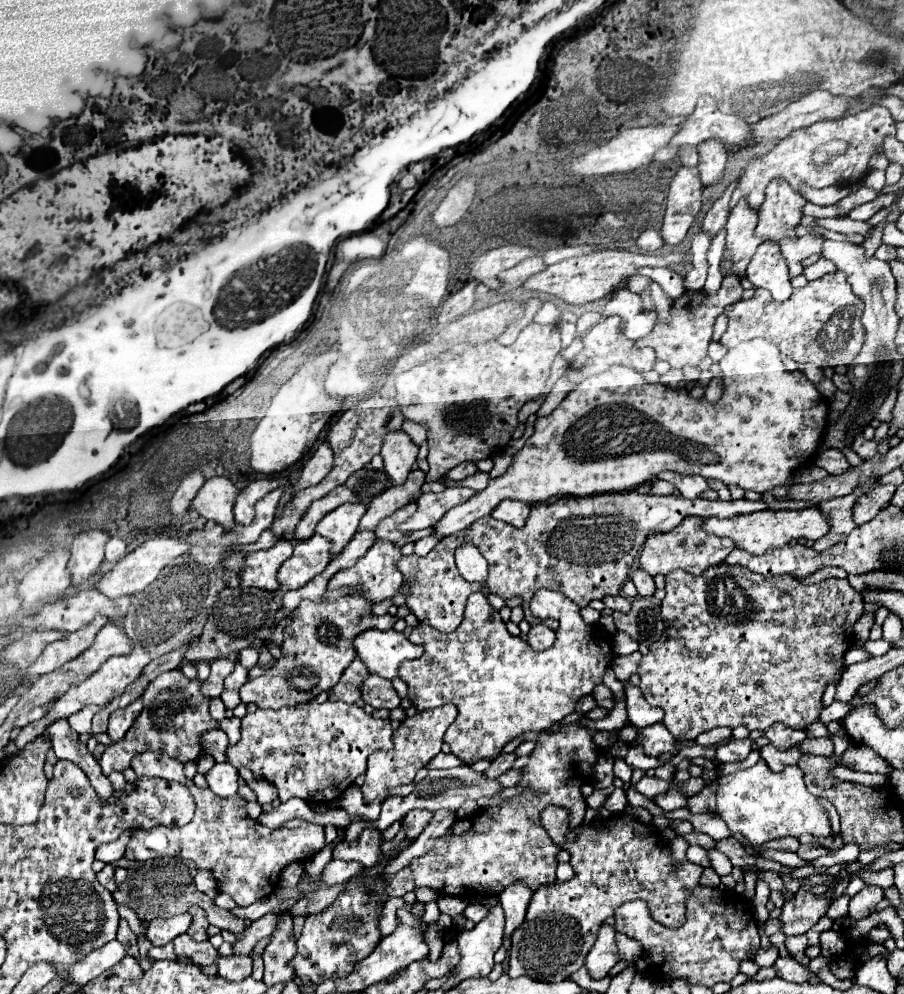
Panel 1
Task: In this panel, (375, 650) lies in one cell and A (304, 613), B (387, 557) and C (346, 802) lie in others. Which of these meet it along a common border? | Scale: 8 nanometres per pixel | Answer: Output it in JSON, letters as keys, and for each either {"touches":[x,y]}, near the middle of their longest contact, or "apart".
{"A":{"touches":[365,631]},"B":"apart","C":"apart"}

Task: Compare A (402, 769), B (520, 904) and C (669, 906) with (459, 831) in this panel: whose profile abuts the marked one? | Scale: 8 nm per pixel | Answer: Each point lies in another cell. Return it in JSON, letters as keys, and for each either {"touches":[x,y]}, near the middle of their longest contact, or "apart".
{"A":"apart","B":{"touches":[516,883]},"C":{"touches":[567,824]}}

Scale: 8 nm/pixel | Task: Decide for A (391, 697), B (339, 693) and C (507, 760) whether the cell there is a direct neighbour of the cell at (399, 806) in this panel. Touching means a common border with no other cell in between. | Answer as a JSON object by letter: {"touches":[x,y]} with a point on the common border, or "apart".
{"A":"apart","B":"apart","C":{"touches":[488,777]}}

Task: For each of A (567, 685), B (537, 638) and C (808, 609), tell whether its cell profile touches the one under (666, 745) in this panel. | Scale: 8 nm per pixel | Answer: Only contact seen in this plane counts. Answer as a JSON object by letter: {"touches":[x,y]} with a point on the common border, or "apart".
{"A":"apart","B":"apart","C":{"touches":[669,731]}}

